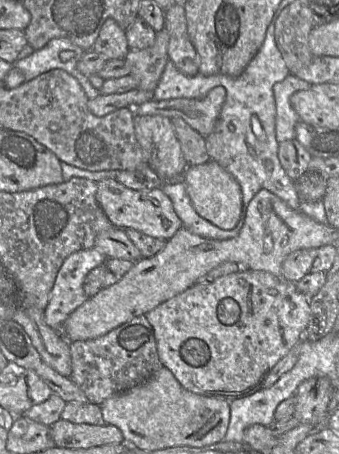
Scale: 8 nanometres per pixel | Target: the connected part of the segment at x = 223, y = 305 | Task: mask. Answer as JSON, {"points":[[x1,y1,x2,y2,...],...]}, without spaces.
{"points":[[241,268,239,271,223,275,209,282,196,282,185,291,175,295,161,303,145,314,152,325,157,345,157,352,164,367,167,367,180,382,180,384,194,393,216,398,224,398,232,401,238,398,249,396,261,390,262,382,268,372,288,352,304,338,306,328,310,320,309,298,295,289,295,283,284,282,278,277,265,271,254,271,248,268]]}

